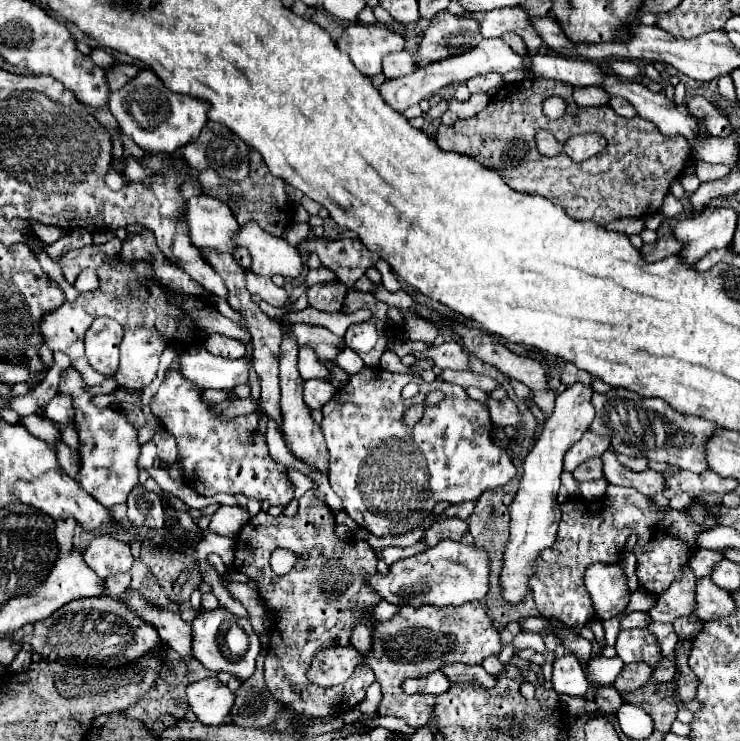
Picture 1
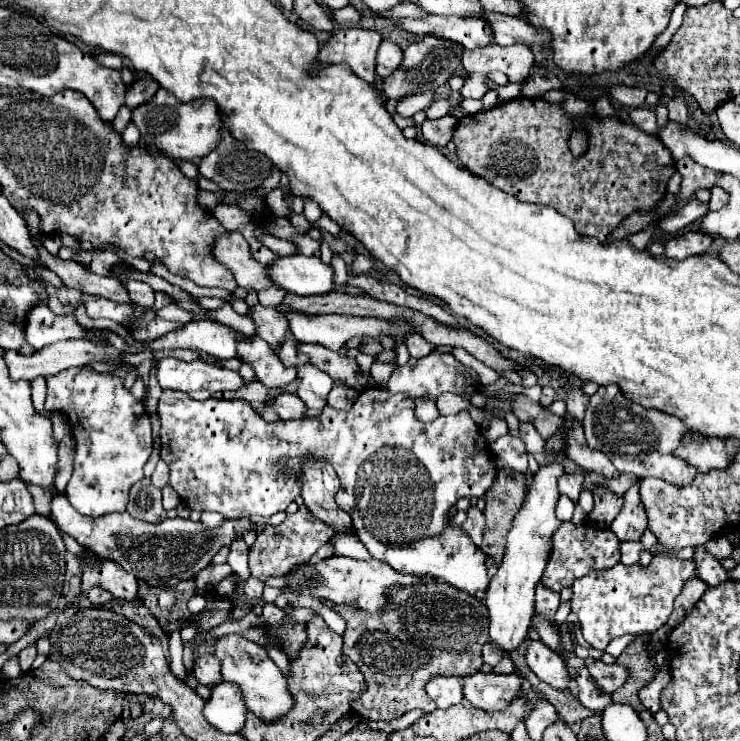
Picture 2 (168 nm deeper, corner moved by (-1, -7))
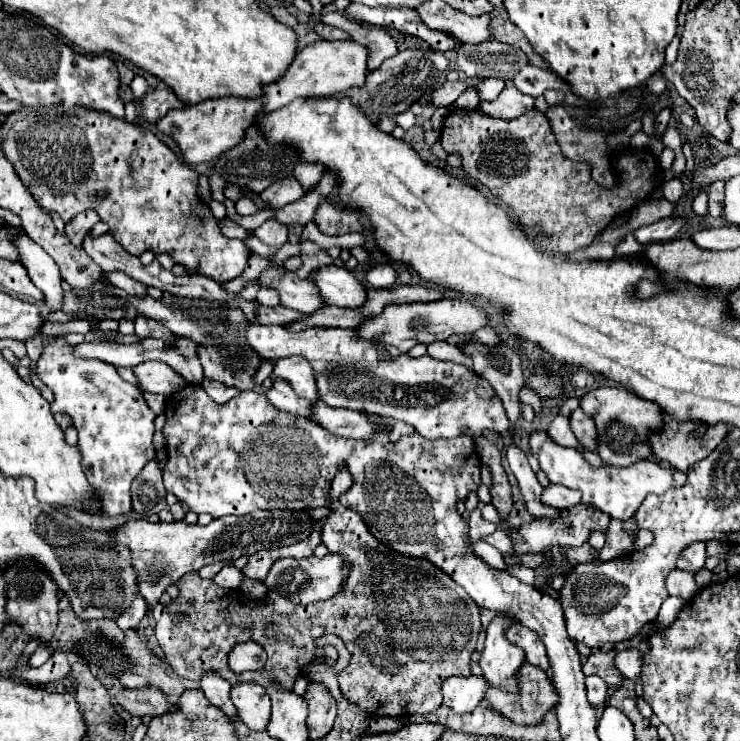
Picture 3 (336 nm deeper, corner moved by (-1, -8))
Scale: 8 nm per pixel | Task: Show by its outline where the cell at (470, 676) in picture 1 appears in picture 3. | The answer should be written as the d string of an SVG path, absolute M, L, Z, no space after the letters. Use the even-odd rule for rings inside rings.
M523 663L523 667L517 671L517 691L515 693L507 691L503 687L487 687L483 699L489 703L489 707L493 711L499 711L501 715L505 715L507 719L511 719L513 723L519 723L519 725L539 723L541 717L553 707L553 703L557 703L557 695L553 691L553 685L551 685L551 679L547 677L547 673L529 663Z

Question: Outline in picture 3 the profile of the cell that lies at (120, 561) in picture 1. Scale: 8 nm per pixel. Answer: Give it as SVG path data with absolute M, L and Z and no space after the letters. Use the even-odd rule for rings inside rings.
M137 593L137 595L135 595L135 599L133 599L133 605L131 605L129 609L125 609L125 611L121 613L121 617L117 619L117 625L119 625L121 629L137 627L137 625L139 625L139 621L143 619L145 611L147 611L147 603L145 603L145 599Z

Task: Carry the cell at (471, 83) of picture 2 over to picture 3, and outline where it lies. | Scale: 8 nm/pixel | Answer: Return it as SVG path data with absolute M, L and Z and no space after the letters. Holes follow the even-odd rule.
M457 81L457 83L443 83L431 97L435 107L447 107L451 103L455 103L455 99L465 93L471 85L467 81Z

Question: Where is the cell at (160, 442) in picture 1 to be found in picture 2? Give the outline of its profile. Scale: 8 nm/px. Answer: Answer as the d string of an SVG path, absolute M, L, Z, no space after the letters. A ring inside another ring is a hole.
M165 486L163 488L163 508L165 510L173 510L179 502L181 502L181 498L177 498L177 494L173 492L173 488L171 486Z

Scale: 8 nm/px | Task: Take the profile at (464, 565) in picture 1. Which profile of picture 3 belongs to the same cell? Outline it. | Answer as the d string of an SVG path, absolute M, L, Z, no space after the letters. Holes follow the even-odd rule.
M329 553L325 555L323 559L317 559L317 557L307 557L307 559L277 559L277 563L273 563L267 579L265 579L265 585L291 599L293 603L301 603L301 605L307 605L307 603L315 603L315 601L325 601L325 599L331 599L335 597L345 581L349 577L349 563L345 563L345 559L341 559L341 555L337 553Z

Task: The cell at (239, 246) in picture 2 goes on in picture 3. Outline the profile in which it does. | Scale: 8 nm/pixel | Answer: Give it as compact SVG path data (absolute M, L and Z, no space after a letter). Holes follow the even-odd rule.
M251 253L245 271L231 279L229 283L225 283L225 291L229 293L237 293L241 291L249 281L257 281L261 287L271 287L279 293L281 297L281 305L283 307L291 307L303 313L311 313L323 307L317 289L309 283L309 279L301 281L295 271L285 269L283 265L273 263L271 259L265 259L257 253Z

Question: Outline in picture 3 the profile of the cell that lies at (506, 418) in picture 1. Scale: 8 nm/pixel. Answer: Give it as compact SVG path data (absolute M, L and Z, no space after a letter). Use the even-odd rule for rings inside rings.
M545 431L531 433L529 447L531 447L531 453L539 459L541 471L549 477L551 483L565 485L569 489L579 489L583 493L583 503L591 503L593 507L601 509L603 513L607 513L619 521L633 517L635 511L639 509L641 501L649 493L661 495L663 491L667 491L673 485L673 477L671 477L673 471L657 465L655 461L633 463L633 467L627 467L625 471L613 471L613 467L595 469L579 455L579 451L555 443Z

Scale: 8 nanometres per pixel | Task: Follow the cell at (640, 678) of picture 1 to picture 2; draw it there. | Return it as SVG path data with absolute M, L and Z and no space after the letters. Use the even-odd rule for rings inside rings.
M595 660L591 666L587 666L591 676L595 678L595 682L607 690L609 694L613 694L617 688L621 688L627 682L627 668L619 666L619 664L603 664L601 660Z

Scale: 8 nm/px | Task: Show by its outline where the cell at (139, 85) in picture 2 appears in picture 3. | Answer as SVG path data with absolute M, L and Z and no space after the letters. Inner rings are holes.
M159 83L153 91L145 93L145 97L139 103L141 103L141 117L149 123L155 123L161 115L167 113L167 109L183 107L183 103L165 83Z

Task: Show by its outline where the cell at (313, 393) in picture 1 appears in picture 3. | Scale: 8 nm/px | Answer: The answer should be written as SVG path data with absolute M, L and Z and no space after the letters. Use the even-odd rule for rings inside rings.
M301 355L277 359L271 379L287 379L299 397L303 397L303 399L307 399L311 403L319 401L315 371L309 365L309 361L305 357L301 357Z

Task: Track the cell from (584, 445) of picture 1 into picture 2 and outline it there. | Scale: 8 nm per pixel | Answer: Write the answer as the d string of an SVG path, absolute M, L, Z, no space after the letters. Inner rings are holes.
M575 472L571 476L561 476L557 480L557 486L559 486L559 494L565 494L573 502L577 502L579 492L581 492L581 486L583 486L583 472Z

